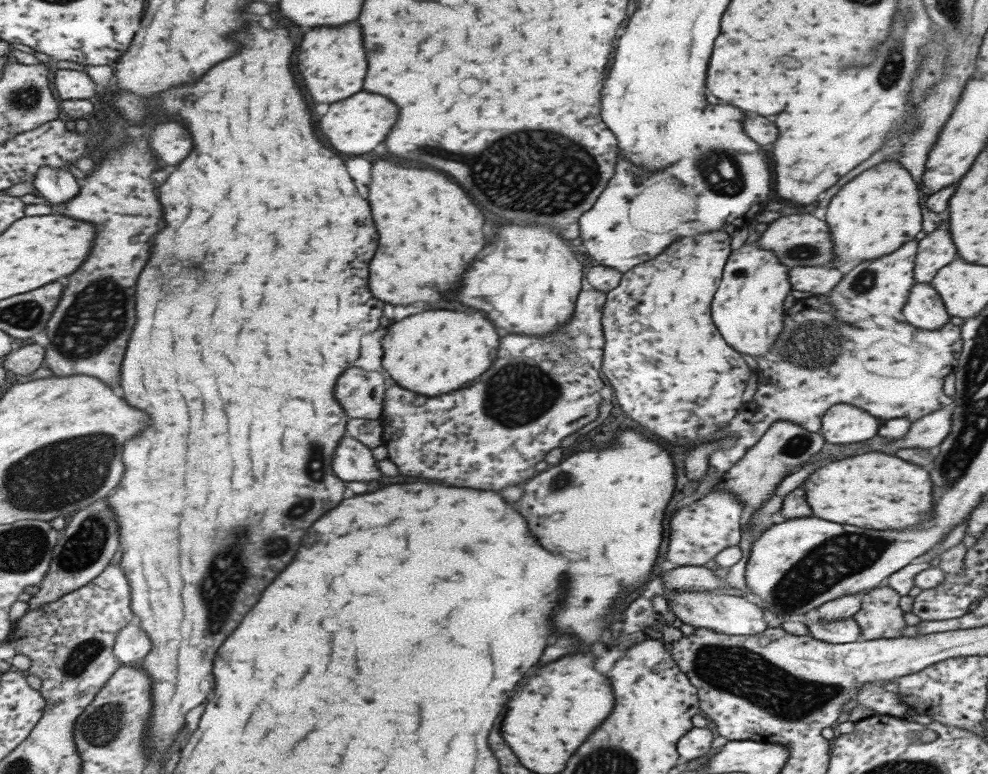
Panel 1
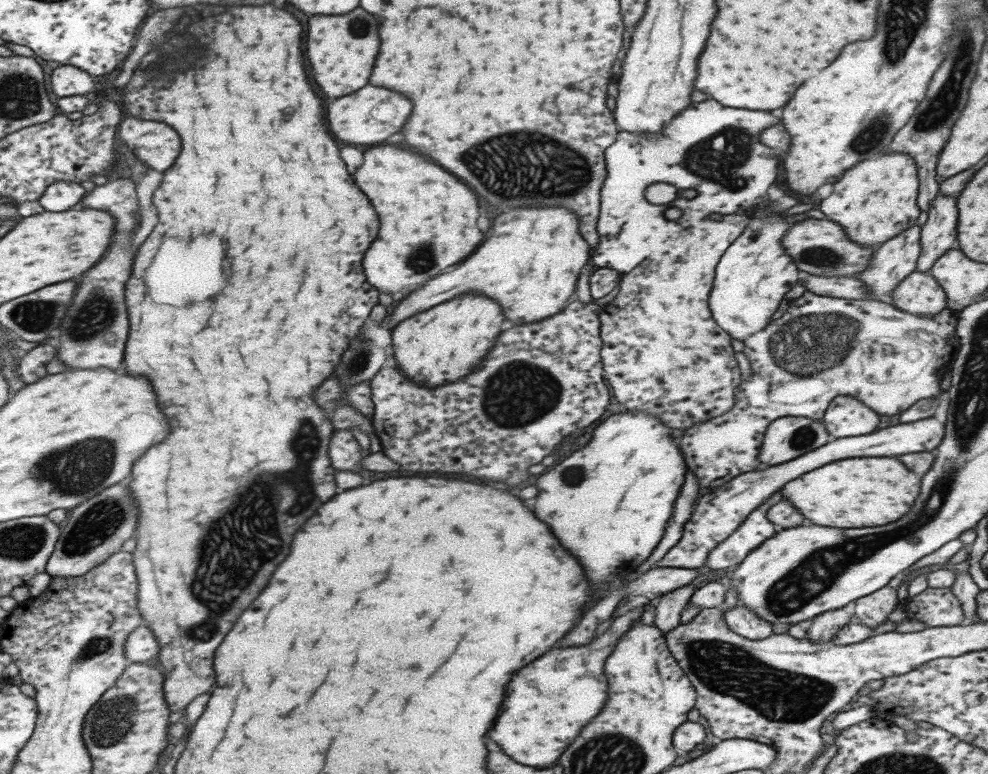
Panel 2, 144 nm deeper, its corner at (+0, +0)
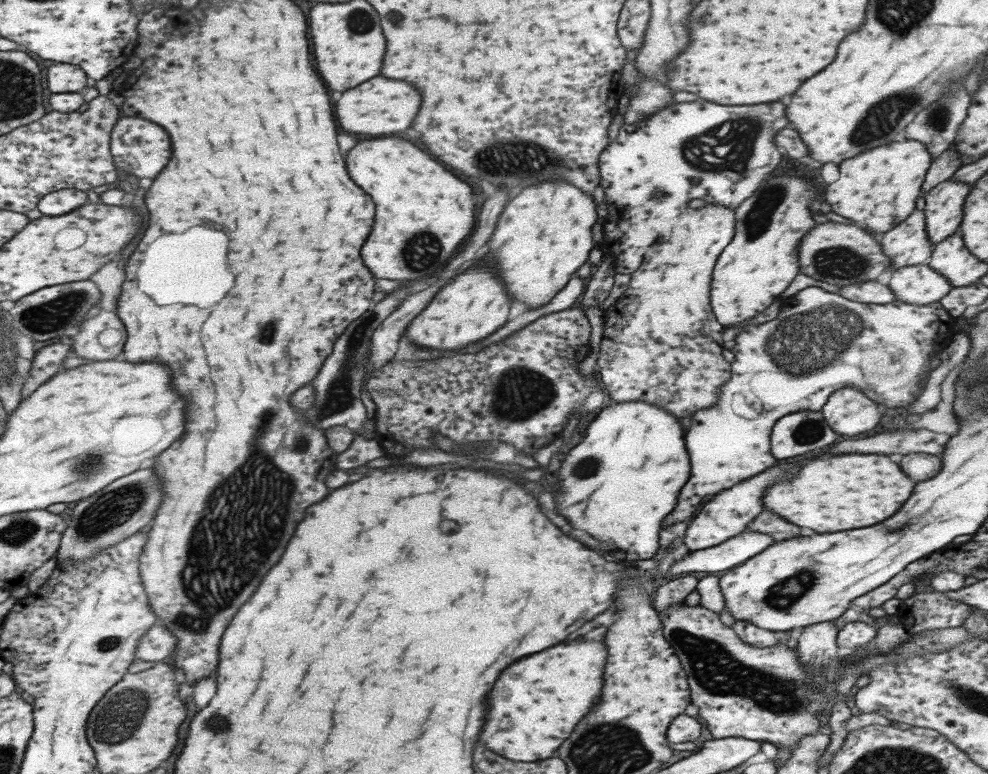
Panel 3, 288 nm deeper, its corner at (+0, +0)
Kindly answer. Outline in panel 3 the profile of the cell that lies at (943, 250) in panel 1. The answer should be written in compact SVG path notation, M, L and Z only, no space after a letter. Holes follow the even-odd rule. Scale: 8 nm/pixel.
M951 178L931 188L925 198L925 232L927 240L935 248L943 240L951 238L963 220L963 200L967 200L971 186L953 182Z

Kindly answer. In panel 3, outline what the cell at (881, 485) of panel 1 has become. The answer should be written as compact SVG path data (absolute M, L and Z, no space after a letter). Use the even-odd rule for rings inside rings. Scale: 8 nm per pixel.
M843 454L809 460L777 480L763 496L765 508L815 532L839 532L883 522L909 498L913 482L887 456Z

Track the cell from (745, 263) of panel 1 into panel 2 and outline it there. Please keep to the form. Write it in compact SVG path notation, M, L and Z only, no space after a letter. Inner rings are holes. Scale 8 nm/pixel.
M765 204L757 206L747 228L727 248L727 254L721 256L715 268L713 288L709 292L709 310L713 320L739 344L743 344L751 334L763 332L769 326L781 298L797 284L801 276L801 270L791 264L779 242L791 226L781 220L779 214L767 214L763 210Z

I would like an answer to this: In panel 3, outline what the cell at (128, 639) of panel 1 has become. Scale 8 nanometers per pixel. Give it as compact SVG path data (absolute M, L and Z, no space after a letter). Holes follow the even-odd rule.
M161 624L147 628L147 632L139 638L137 648L135 648L135 662L161 662L169 656L173 656L175 650L175 640L169 634L169 630L165 632L165 628Z

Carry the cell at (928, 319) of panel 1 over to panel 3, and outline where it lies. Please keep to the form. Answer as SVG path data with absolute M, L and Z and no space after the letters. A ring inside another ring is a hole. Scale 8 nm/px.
M921 264L893 270L887 286L893 292L895 302L913 306L937 304L945 294L951 292L951 284L939 272Z

